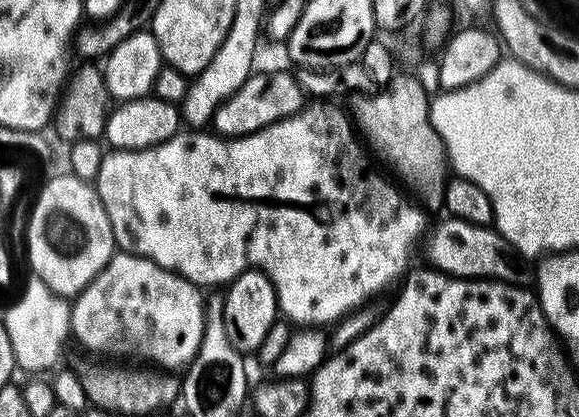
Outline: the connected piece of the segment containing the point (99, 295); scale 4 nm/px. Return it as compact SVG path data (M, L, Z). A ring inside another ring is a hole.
M116 252L111 262L91 280L71 308L70 336L79 340L91 353L104 353L107 359L140 357L140 362L150 363L164 371L183 371L191 364L201 347L207 322L205 297L200 286L170 273L165 267L136 253Z

